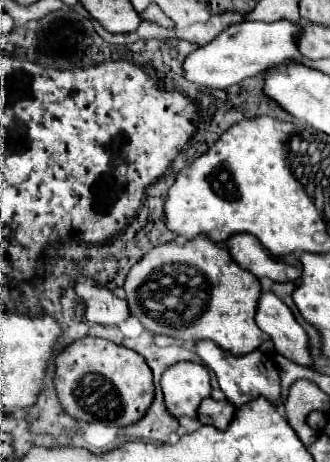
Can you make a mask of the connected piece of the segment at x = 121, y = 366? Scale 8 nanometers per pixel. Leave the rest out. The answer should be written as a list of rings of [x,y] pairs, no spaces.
[[[92,336],[72,342],[56,356],[54,386],[62,408],[72,418],[82,422],[112,424],[118,428],[138,422],[154,398],[152,372],[148,370],[144,358],[126,346]]]

